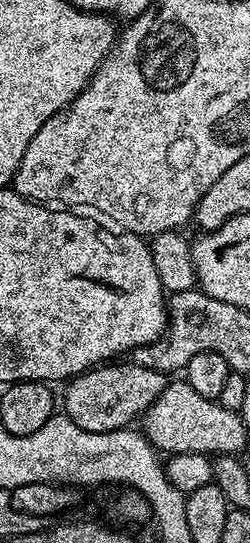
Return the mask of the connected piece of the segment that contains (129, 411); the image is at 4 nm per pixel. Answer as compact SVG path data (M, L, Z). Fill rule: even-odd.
M129 360L94 366L92 370L86 370L84 374L68 379L64 387L66 390L63 414L87 432L123 430L132 427L133 421L136 418L138 421L144 415L147 407L165 391L166 385L166 375L151 368L135 366Z

